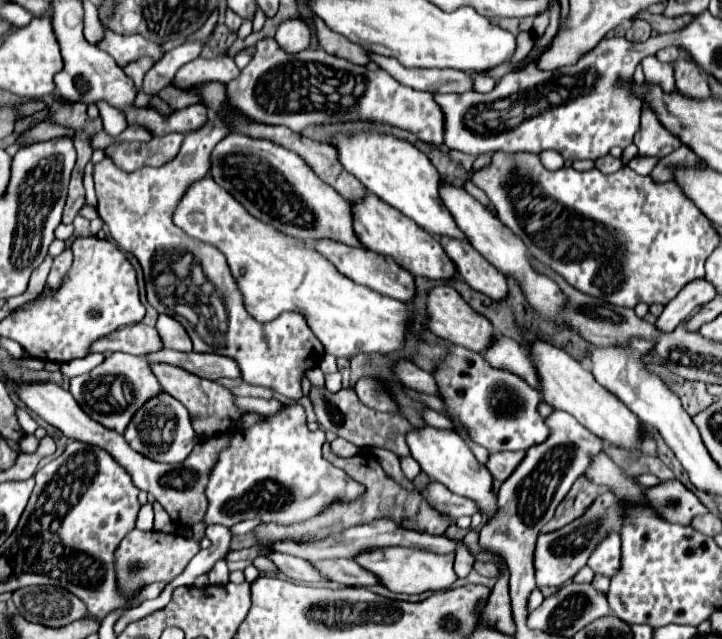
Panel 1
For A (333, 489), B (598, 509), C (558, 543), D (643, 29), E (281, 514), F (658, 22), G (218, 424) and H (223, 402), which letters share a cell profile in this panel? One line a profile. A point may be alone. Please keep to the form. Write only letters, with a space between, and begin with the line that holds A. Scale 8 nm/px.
A E
B C
D
F
G H

